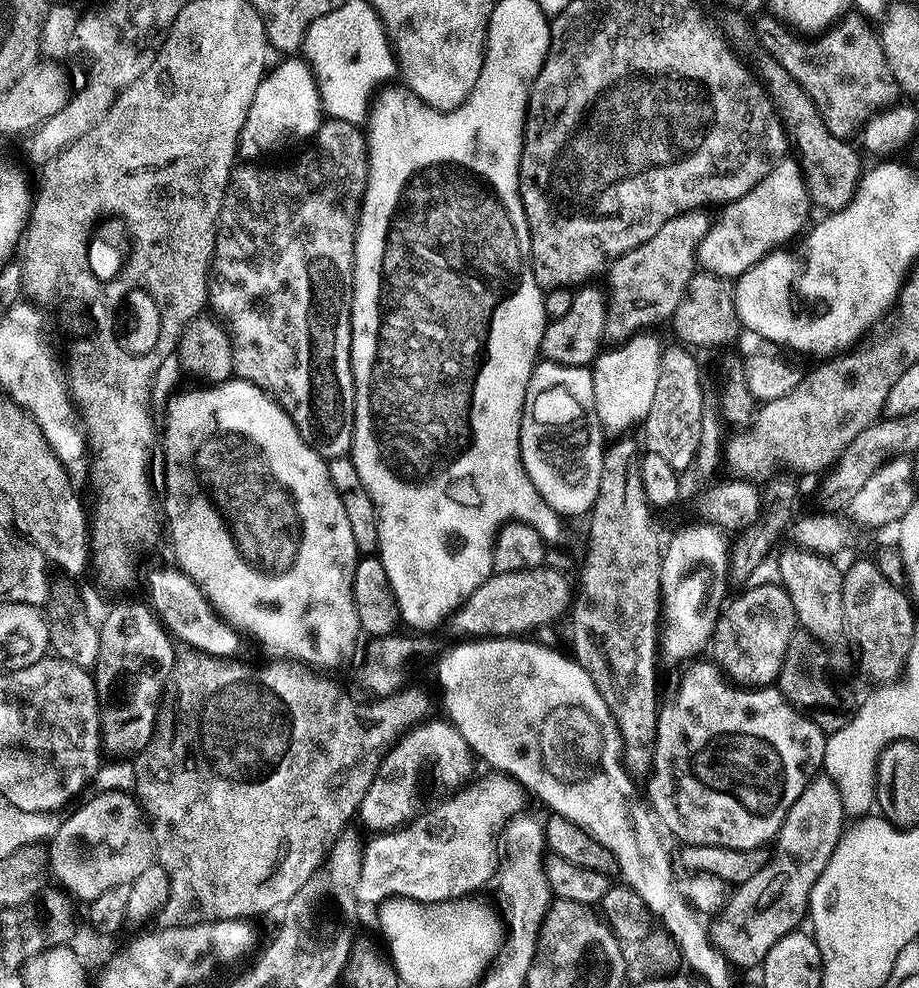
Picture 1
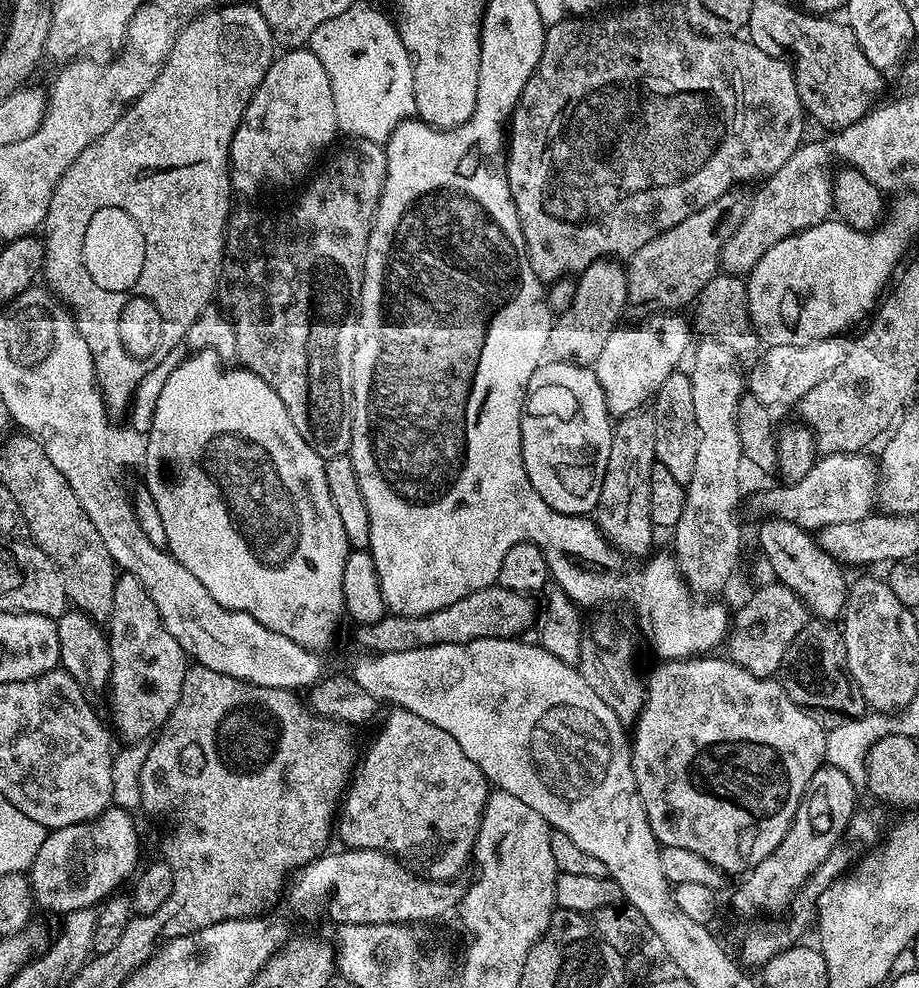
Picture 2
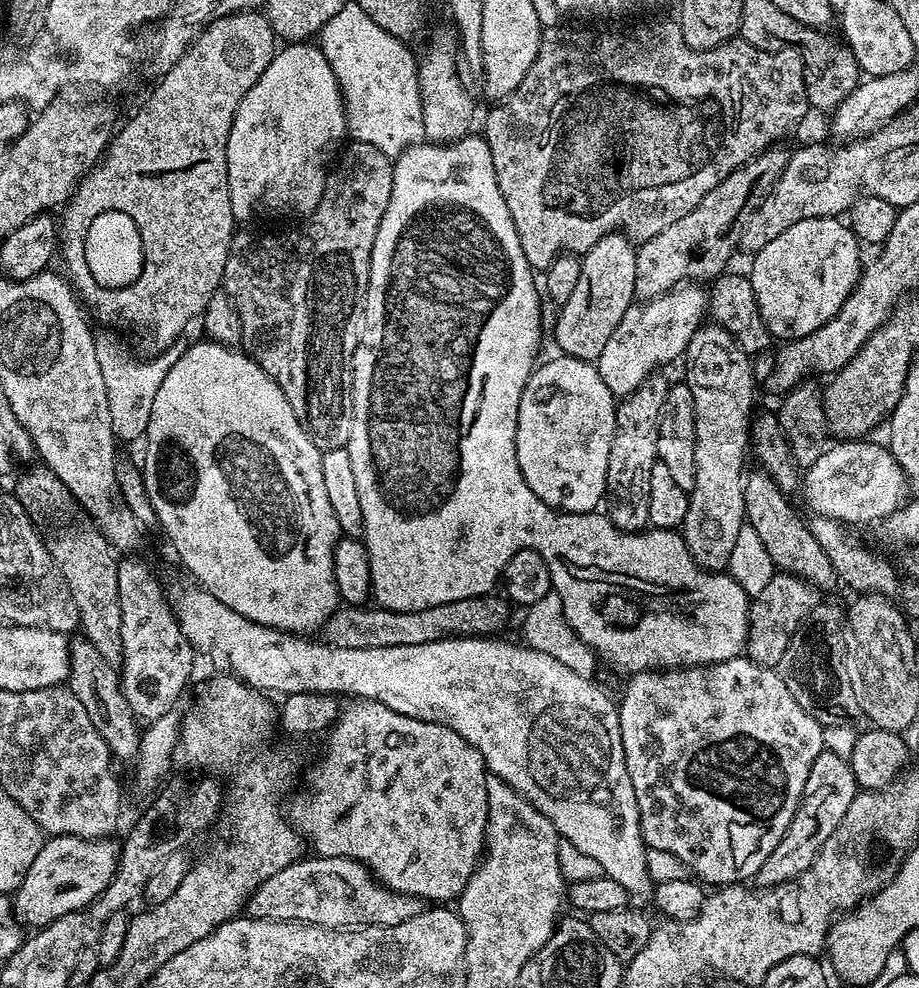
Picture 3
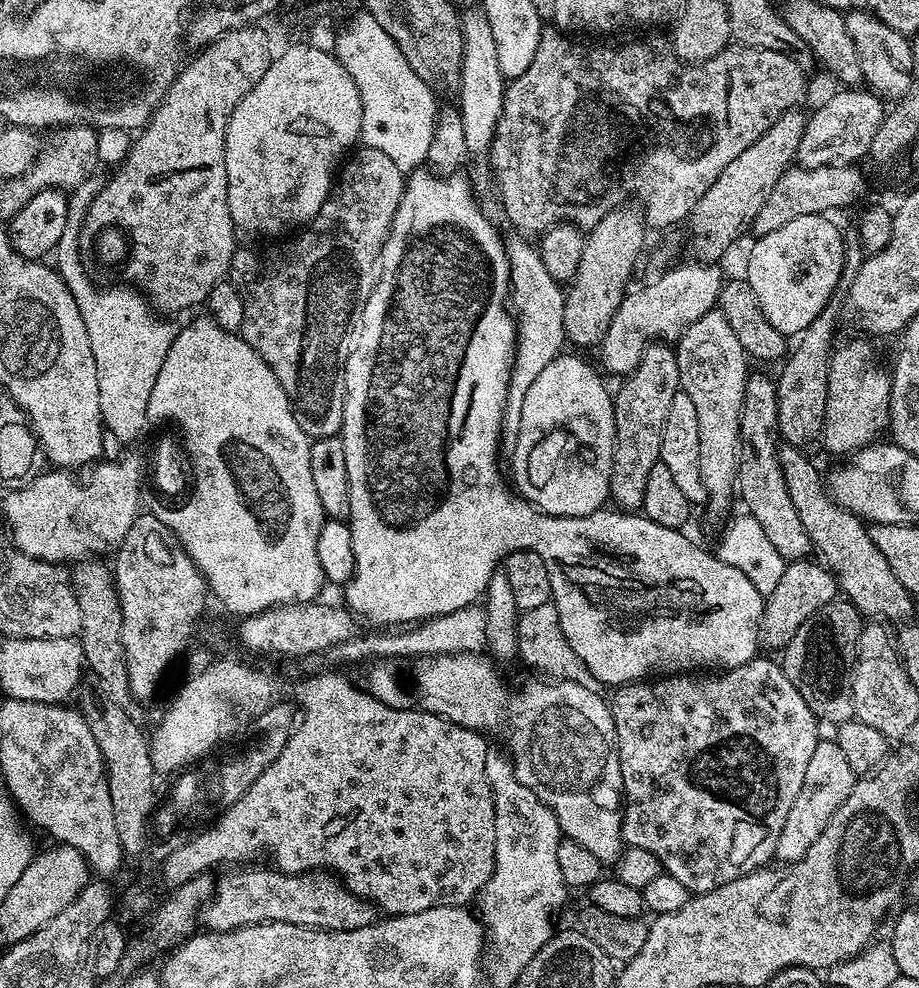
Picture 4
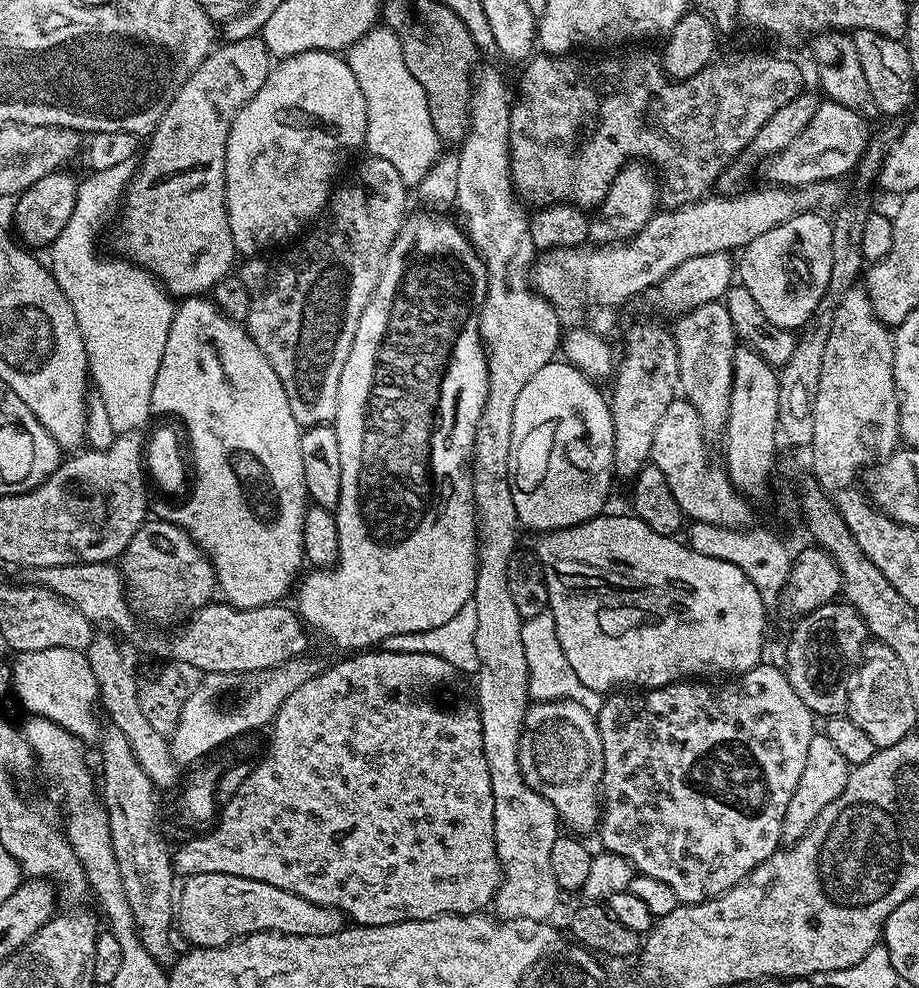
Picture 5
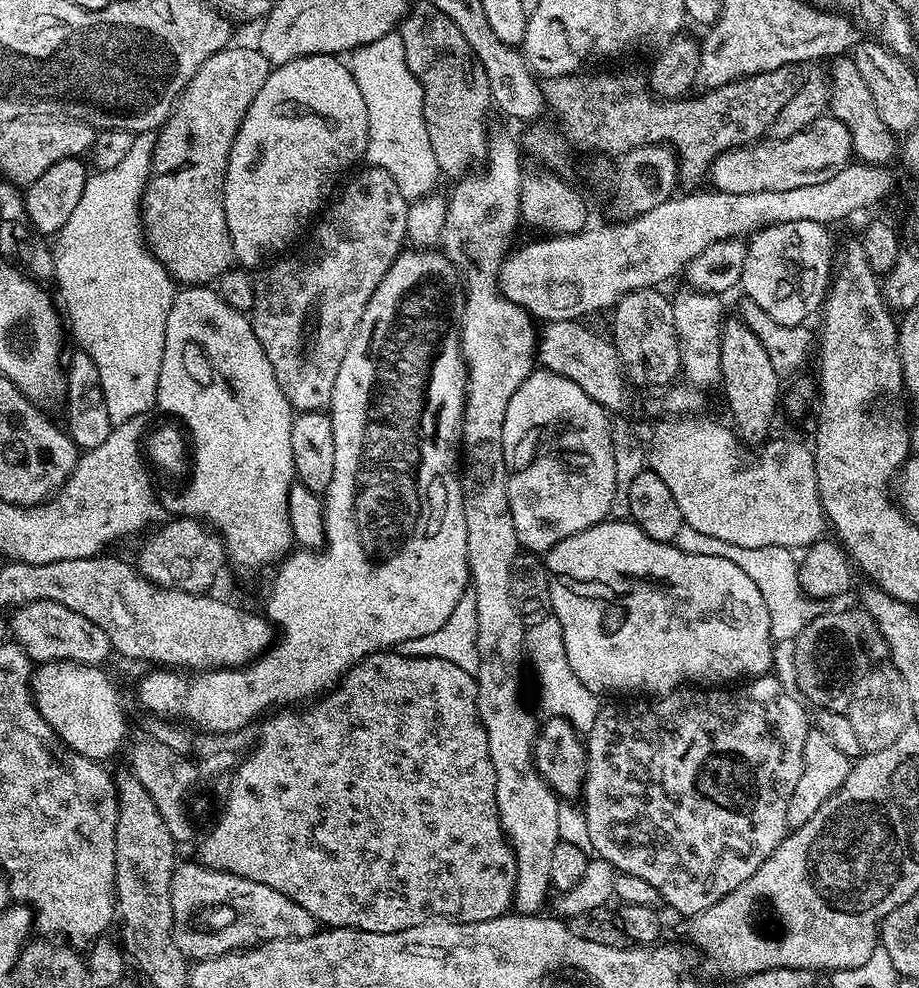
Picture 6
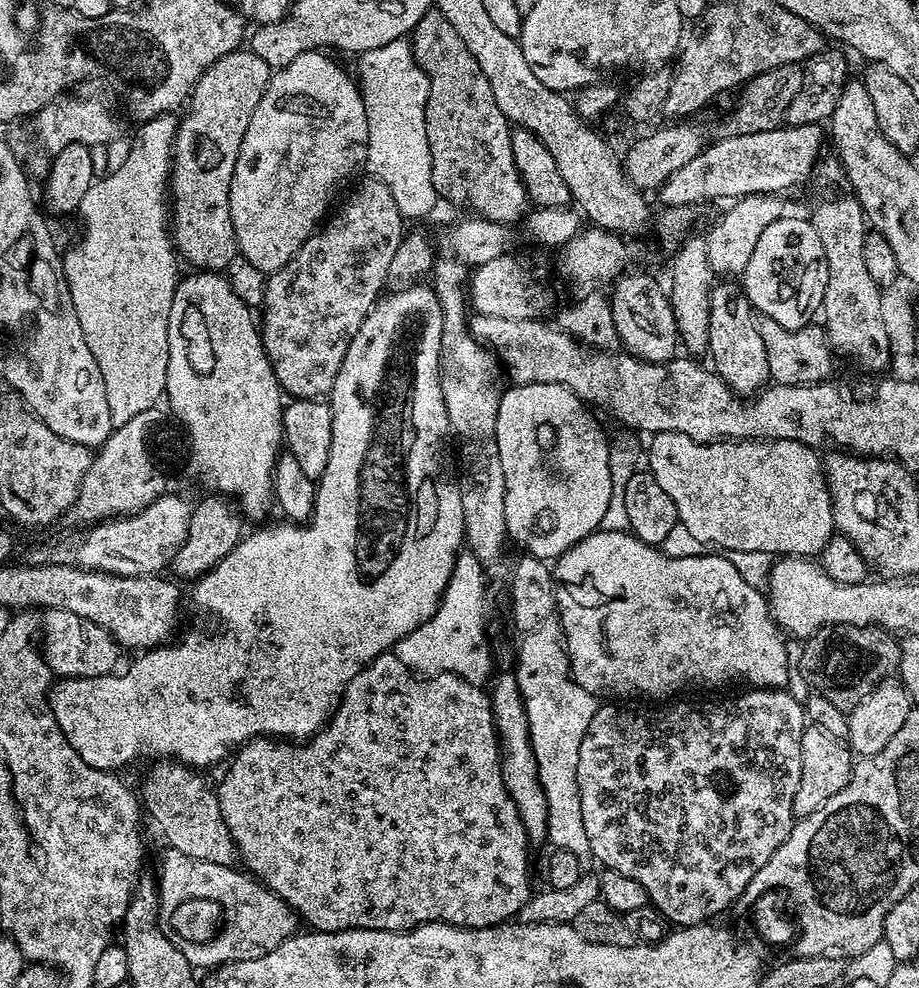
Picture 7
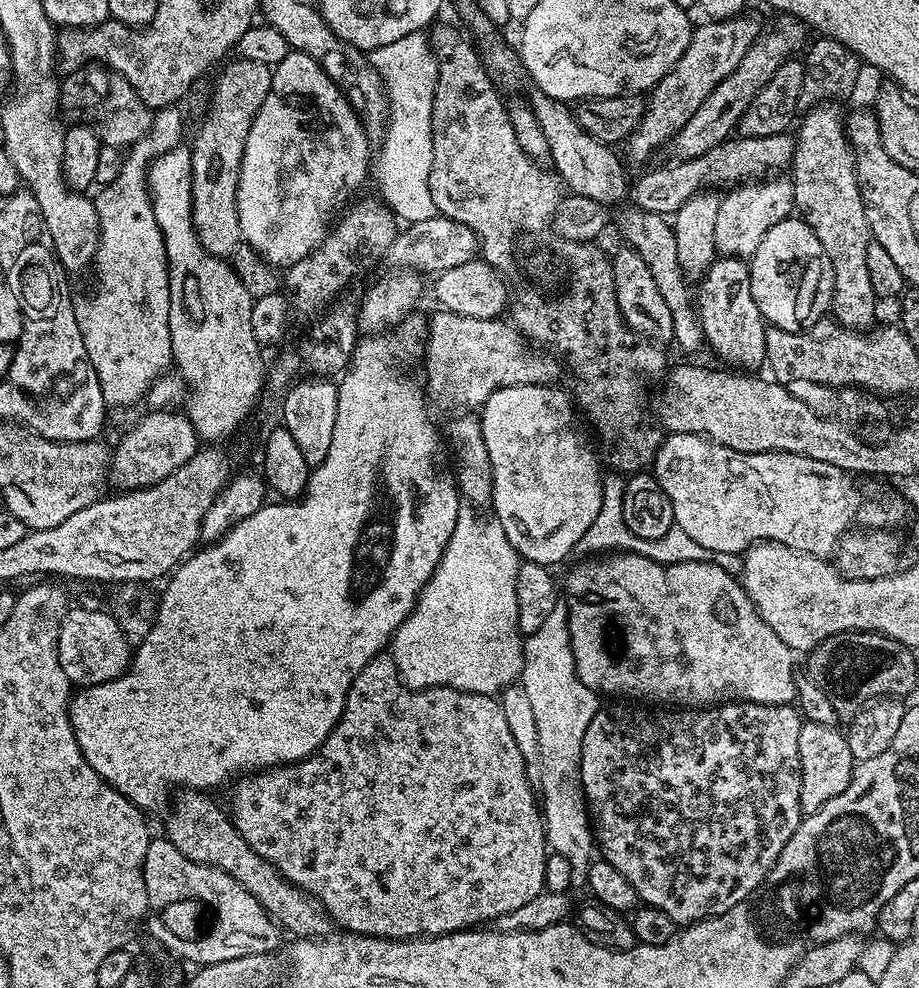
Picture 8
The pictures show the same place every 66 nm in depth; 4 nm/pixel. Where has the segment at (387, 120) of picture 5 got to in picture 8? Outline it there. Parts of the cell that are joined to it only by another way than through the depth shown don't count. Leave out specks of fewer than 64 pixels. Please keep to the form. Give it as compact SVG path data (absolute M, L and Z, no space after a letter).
M423 31L406 34L406 38L398 38L398 42L390 42L390 46L378 46L367 53L368 61L378 72L384 83L384 93L388 96L388 122L384 126L384 134L379 141L380 153L374 156L374 180L380 187L379 199L392 211L397 221L405 225L426 222L426 218L437 215L434 198L430 198L430 166L434 158L432 149L432 107L438 82L438 66L436 53L432 50L431 39Z

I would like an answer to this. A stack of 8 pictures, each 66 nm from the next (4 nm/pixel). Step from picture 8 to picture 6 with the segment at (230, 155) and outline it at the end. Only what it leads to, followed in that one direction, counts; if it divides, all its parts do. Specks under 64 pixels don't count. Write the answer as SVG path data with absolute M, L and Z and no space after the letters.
M229 46L224 48L218 54L206 58L206 62L202 62L202 66L196 71L194 78L184 88L184 93L181 94L180 99L176 101L172 109L172 115L169 116L164 127L159 129L156 138L156 150L152 159L152 176L148 180L148 186L144 191L144 203L142 205L144 239L150 251L162 262L162 266L171 274L172 279L176 281L177 285L208 286L219 280L220 275L225 270L233 267L232 239L230 238L230 230L226 226L226 210L224 209L224 175L226 174L228 159L230 158L230 150L234 146L234 138L242 126L242 118L246 114L246 110L250 110L250 106L258 98L258 94L263 92L264 83L269 75L270 65L265 56L261 54L259 47L235 48L235 46Z

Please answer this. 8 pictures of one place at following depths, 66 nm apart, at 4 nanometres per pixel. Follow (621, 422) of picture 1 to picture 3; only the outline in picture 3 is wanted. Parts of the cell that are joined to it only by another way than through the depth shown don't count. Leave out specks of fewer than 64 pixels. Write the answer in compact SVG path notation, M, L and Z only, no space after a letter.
M685 282L651 300L633 302L622 314L618 330L610 334L610 342L606 342L602 354L594 361L602 382L606 382L613 396L629 396L659 369L656 368L659 364L668 364L675 356L683 357L690 338L705 323L709 311L708 292L700 288L703 287L699 283Z

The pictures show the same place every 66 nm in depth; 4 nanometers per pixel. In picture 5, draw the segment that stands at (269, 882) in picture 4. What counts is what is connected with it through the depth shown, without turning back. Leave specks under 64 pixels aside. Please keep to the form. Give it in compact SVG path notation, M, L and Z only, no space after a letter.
M198 874L189 876L179 885L178 899L174 904L174 920L178 932L185 936L193 948L225 948L233 940L241 936L249 936L255 932L281 932L287 936L325 936L341 932L346 926L344 913L336 908L318 906L290 890L278 890L278 886L270 886L266 882L258 882L250 878L238 878L234 874Z

